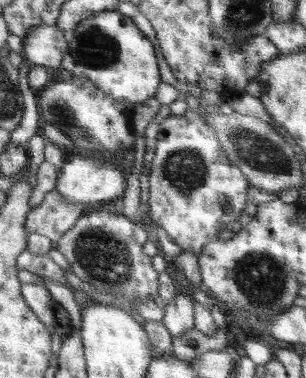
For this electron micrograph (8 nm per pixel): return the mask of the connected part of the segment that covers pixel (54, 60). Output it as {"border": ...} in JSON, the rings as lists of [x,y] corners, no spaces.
{"border":[[[55,25],[41,26],[34,28],[25,36],[22,42],[22,53],[19,54],[23,58],[23,62],[31,63],[31,66],[43,66],[47,68],[57,68],[63,60],[65,51],[68,50],[68,35],[64,35]]]}

